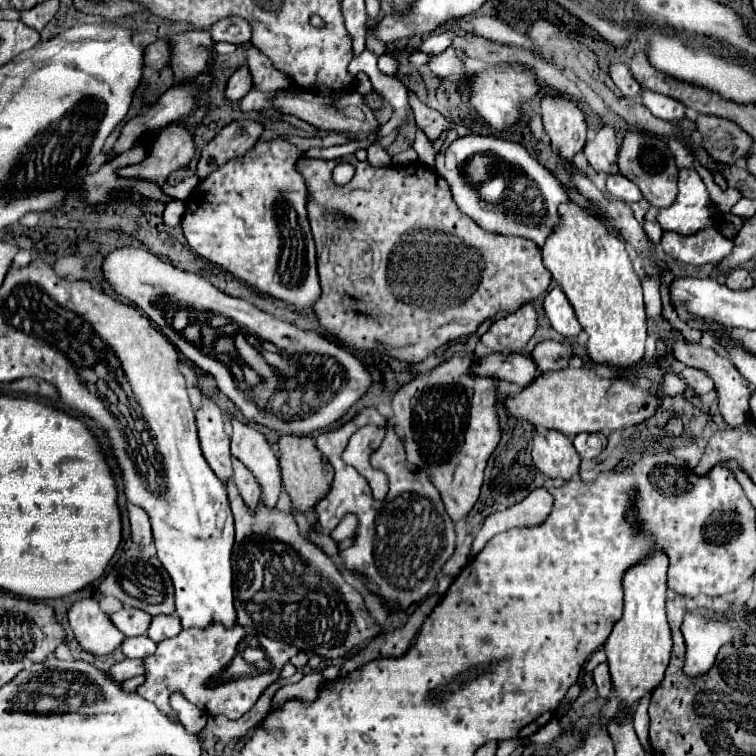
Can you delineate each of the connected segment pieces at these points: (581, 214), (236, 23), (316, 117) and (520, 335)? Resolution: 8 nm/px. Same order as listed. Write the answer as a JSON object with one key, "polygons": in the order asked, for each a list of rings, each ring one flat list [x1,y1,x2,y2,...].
{"polygons":[[[574,202,562,204,558,210,562,224,542,246,544,264,562,286,580,326,588,334,588,356,598,364,630,368,644,356,646,314,640,278,632,268,624,242]],[[224,18,224,20,216,22,214,26,210,26,208,32,212,34,212,40,230,42,236,46,250,42,250,36,252,36,248,22,242,18]],[[278,90,272,96,272,106,286,112,286,114,302,118,304,122,316,126,318,130,342,132,342,134,352,134,352,136,358,136,358,134,370,136,380,130,380,122,376,120,376,114,370,108,366,108,366,104,362,104,362,96,356,90,348,92,346,96,338,96,338,100,330,100,328,96,318,96,312,92,292,94,288,90]],[[530,304,518,308,518,312,508,314,502,320,496,320,490,330,482,336,482,344,494,352,510,350,512,354,520,352,532,334,536,332,536,312]]]}

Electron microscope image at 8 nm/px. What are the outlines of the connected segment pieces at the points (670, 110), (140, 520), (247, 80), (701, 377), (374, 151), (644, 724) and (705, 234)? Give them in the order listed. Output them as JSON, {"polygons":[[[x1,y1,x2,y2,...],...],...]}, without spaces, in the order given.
{"polygons":[[[644,90,642,102,656,118,662,118,668,122,680,122,686,118,686,108,682,104,678,104,678,100,672,100,670,96,662,96,658,92]],[[126,502,126,510,128,510,130,526,132,526,132,540,136,544,148,544,148,542,152,542,152,530,150,530,148,514,142,508,138,508,134,504,128,504,128,502]],[[240,68,240,70,236,70,236,72,230,76,224,94,226,94,226,100,238,102,238,100,242,100,250,90,252,90,250,72,248,72,248,68]],[[684,368,684,370,682,370,682,376,686,378,688,388,692,388,692,390,696,392,696,396,702,396,702,394,714,390,714,382,712,382,712,380,706,376,706,372,702,372,702,370]],[[370,146,370,148,368,148,368,164,376,166,376,168,382,168,384,164,390,164,390,156,386,154,384,148,380,148,380,146]],[[644,696,634,712,634,728,636,728,636,734,638,734,644,748,650,748,650,742,648,742,648,704,650,704,650,696]],[[714,226,690,236,678,236,678,232,664,232,660,244,664,252,674,256,676,260,698,266,716,264,724,256,728,256,728,252,732,252,732,240,724,238]]]}

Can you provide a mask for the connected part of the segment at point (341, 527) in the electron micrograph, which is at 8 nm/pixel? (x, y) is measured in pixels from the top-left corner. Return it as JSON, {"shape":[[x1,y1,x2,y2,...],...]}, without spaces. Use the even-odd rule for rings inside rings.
{"shape":[[346,514,346,516,344,516,344,520,342,520,342,522,340,522,340,524,338,524,330,534,334,536,334,540,342,542,342,540,346,540,346,538,352,538,352,536,354,536,356,526,358,526,356,516,354,516,354,514]]}

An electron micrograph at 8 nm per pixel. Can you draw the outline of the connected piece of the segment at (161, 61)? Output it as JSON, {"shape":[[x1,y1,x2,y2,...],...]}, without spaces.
{"shape":[[156,40,146,46,146,66,160,70,168,64,168,58,170,58,170,52,168,52,166,40]]}

